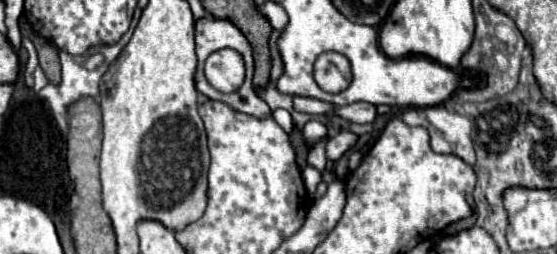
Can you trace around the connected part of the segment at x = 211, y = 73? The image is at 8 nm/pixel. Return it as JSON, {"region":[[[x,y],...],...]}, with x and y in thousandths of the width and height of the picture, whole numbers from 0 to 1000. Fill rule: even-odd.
{"region":[[[393,197],[379,213],[366,252],[366,287],[373,323],[391,358],[415,366],[436,331],[440,268],[436,228],[422,197]]]}

